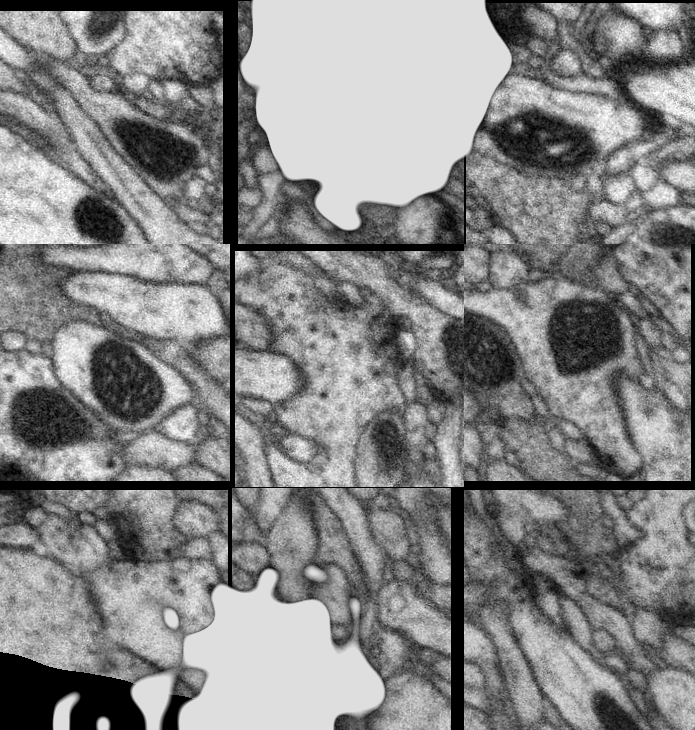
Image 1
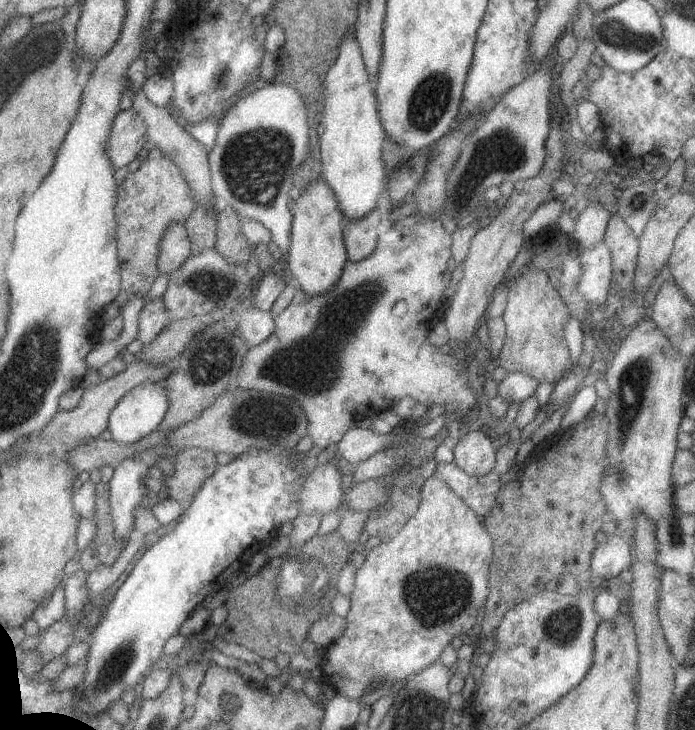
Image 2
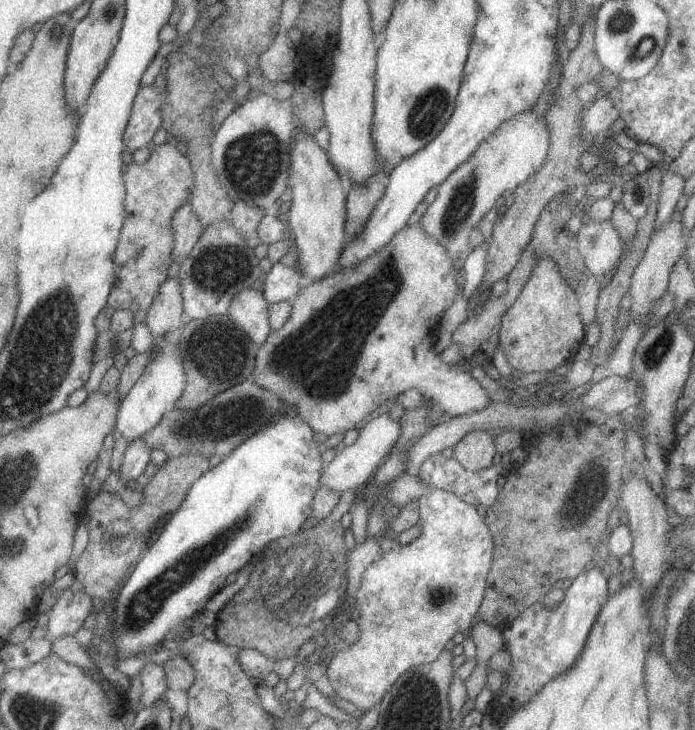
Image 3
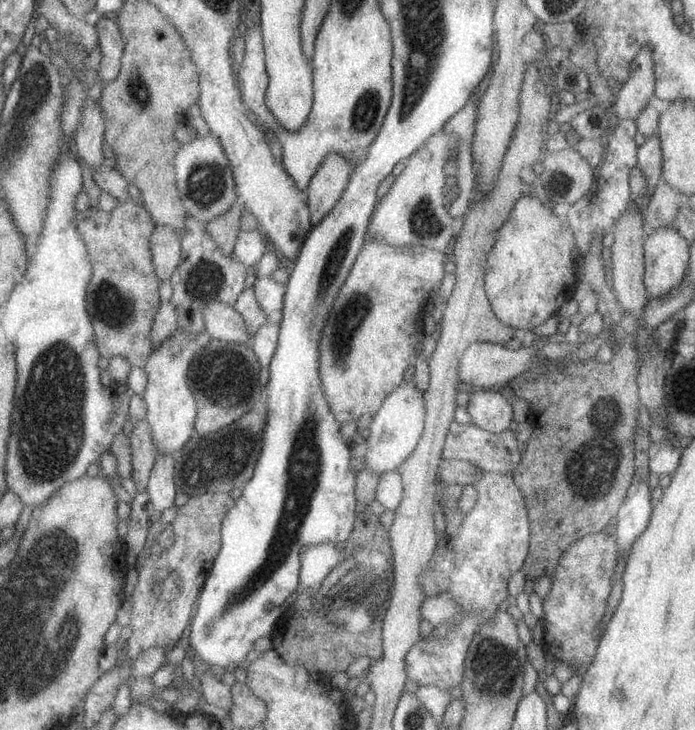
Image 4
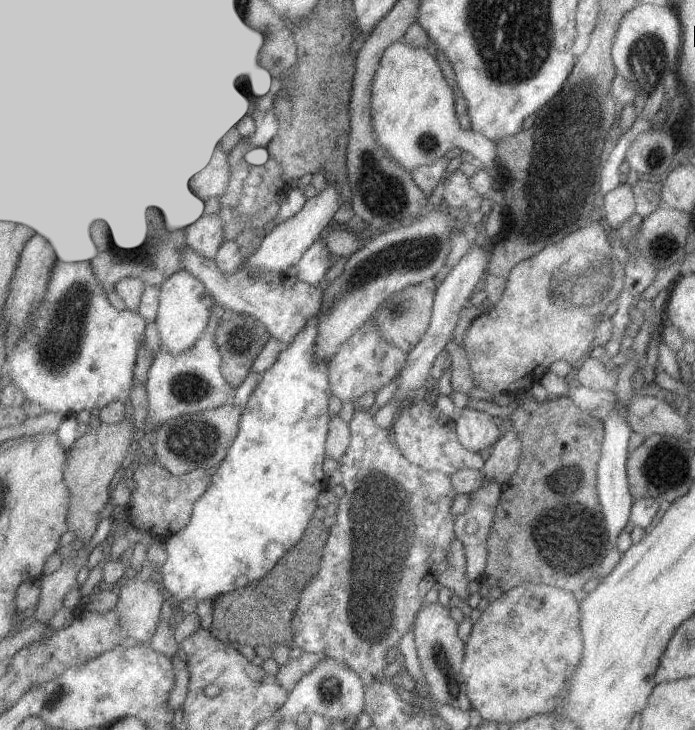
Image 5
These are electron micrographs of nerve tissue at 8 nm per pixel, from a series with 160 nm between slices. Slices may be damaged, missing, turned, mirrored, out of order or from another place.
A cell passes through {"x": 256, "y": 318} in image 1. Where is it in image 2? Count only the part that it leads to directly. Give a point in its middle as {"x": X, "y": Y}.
{"x": 361, "y": 235}

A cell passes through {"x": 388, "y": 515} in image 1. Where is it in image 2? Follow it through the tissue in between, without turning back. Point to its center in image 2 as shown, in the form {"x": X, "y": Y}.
{"x": 195, "y": 466}

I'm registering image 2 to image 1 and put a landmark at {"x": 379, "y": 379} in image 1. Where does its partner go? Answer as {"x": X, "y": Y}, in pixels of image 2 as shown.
{"x": 349, "y": 394}

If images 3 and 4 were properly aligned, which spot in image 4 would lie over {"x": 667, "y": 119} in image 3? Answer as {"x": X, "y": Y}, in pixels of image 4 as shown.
{"x": 601, "y": 51}

